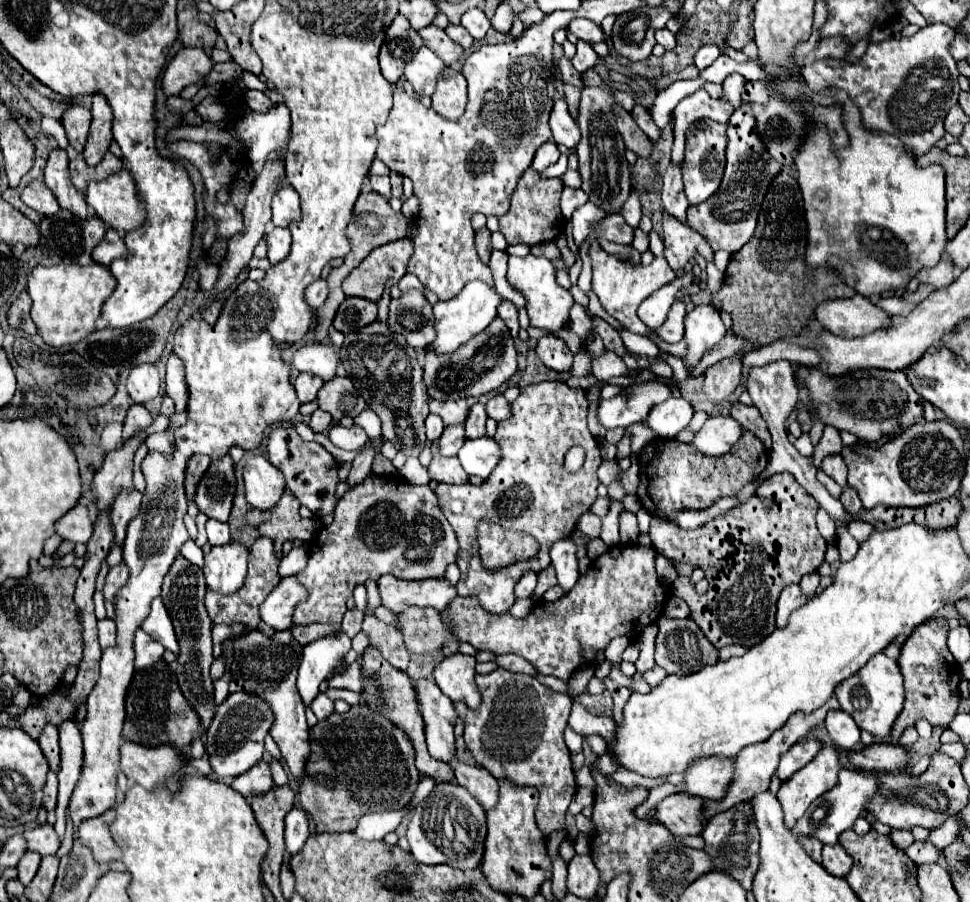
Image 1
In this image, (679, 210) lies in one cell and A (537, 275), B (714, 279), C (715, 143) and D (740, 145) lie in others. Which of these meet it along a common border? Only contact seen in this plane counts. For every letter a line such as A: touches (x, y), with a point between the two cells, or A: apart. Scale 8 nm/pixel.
A: apart
B: apart
C: touches (682, 185)
D: touches (686, 214)

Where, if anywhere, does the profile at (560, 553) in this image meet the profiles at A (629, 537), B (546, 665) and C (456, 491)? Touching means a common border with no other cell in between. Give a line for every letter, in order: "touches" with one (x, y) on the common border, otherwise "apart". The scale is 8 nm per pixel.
A: apart
B: touches (574, 586)
C: touches (551, 547)

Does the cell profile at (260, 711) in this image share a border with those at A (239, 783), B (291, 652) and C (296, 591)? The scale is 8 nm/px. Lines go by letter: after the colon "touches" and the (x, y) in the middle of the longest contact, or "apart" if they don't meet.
A: touches (250, 768)
B: touches (261, 700)
C: apart

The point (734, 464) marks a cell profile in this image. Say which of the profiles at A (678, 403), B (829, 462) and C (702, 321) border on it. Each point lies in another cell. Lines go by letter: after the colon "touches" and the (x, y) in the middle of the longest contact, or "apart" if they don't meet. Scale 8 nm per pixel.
A: touches (666, 438)
B: apart
C: apart

